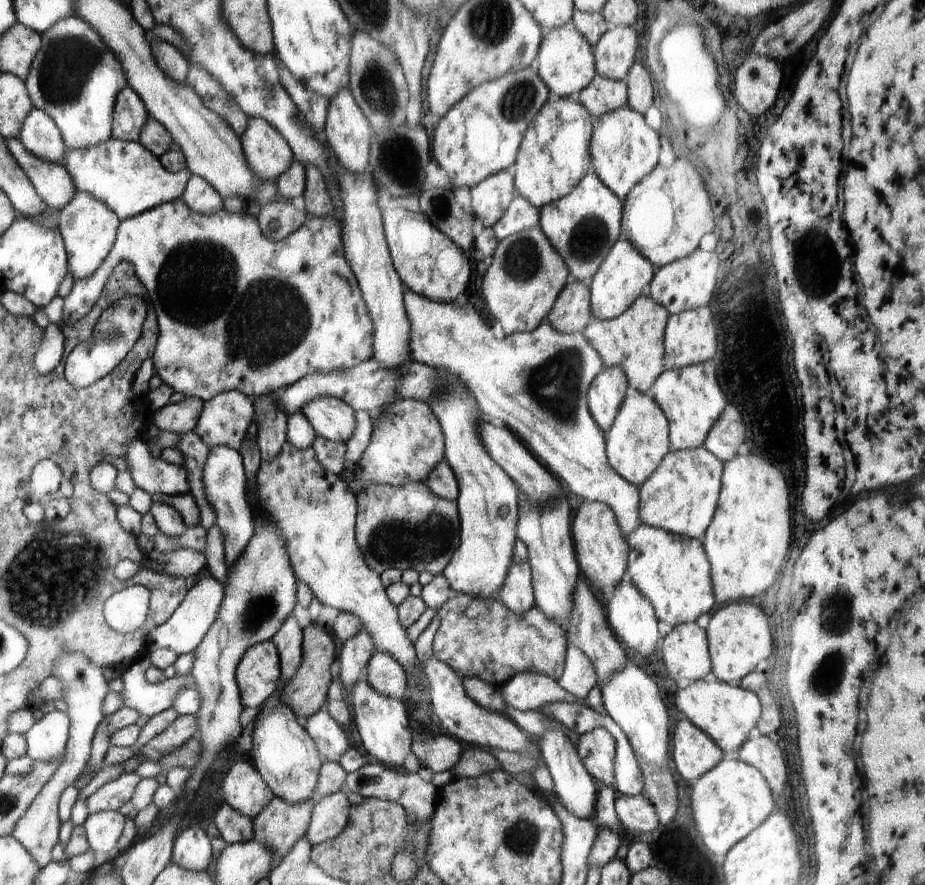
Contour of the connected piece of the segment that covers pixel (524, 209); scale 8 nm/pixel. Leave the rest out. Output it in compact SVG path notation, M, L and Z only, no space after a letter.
M515 194L514 200L493 226L494 234L498 240L504 240L525 228L539 226L539 208L532 206L522 195Z

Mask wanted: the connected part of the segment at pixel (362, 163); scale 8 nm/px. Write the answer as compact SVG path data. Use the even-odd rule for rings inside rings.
M350 86L340 90L336 96L332 96L328 101L328 114L324 124L324 139L328 148L332 150L332 154L336 156L338 164L352 172L352 174L363 174L368 167L368 160L370 160L370 142L372 142L373 128L369 120L364 116Z

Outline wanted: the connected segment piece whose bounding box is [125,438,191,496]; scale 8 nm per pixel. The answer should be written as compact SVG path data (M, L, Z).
M134 438L134 440L128 444L125 458L126 462L130 464L128 471L130 476L132 476L132 480L134 480L134 484L149 495L160 493L168 496L184 496L184 494L191 494L184 467L168 463L160 456L154 458L150 453L148 441L145 441L143 438Z

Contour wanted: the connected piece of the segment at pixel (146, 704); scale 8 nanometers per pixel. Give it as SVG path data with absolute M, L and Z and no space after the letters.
M142 657L140 664L122 673L124 688L121 691L124 707L138 710L140 715L148 717L158 716L166 710L172 709L176 696L186 688L196 689L196 682L192 674L175 676L158 684L146 682L145 674L149 669L146 657Z

